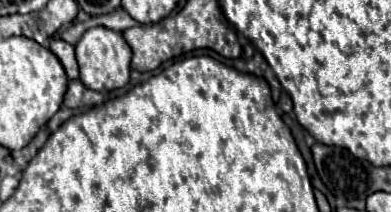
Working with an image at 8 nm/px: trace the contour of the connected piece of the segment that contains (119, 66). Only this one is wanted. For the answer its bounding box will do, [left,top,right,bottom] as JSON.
[76,28,132,92]

